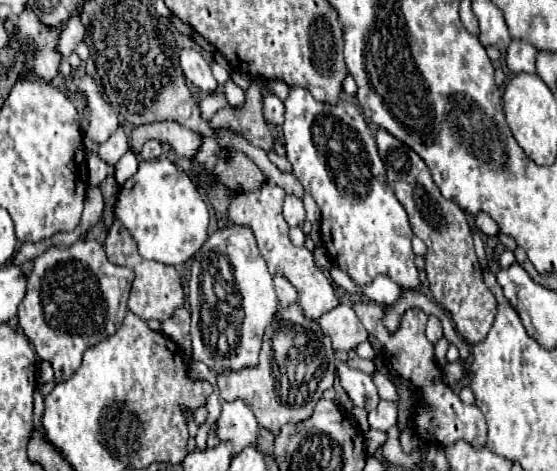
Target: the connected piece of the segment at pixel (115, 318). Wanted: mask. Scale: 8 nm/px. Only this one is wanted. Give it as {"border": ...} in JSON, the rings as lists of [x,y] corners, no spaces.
{"border":[[[79,240],[67,250],[49,248],[45,254],[35,258],[35,268],[27,282],[27,294],[19,304],[19,326],[25,332],[27,340],[33,344],[37,356],[41,360],[51,362],[55,370],[55,382],[69,380],[73,372],[81,364],[81,356],[87,348],[103,342],[123,324],[127,312],[127,296],[131,290],[131,270],[123,266],[115,266],[107,260],[103,246],[95,240]]]}

